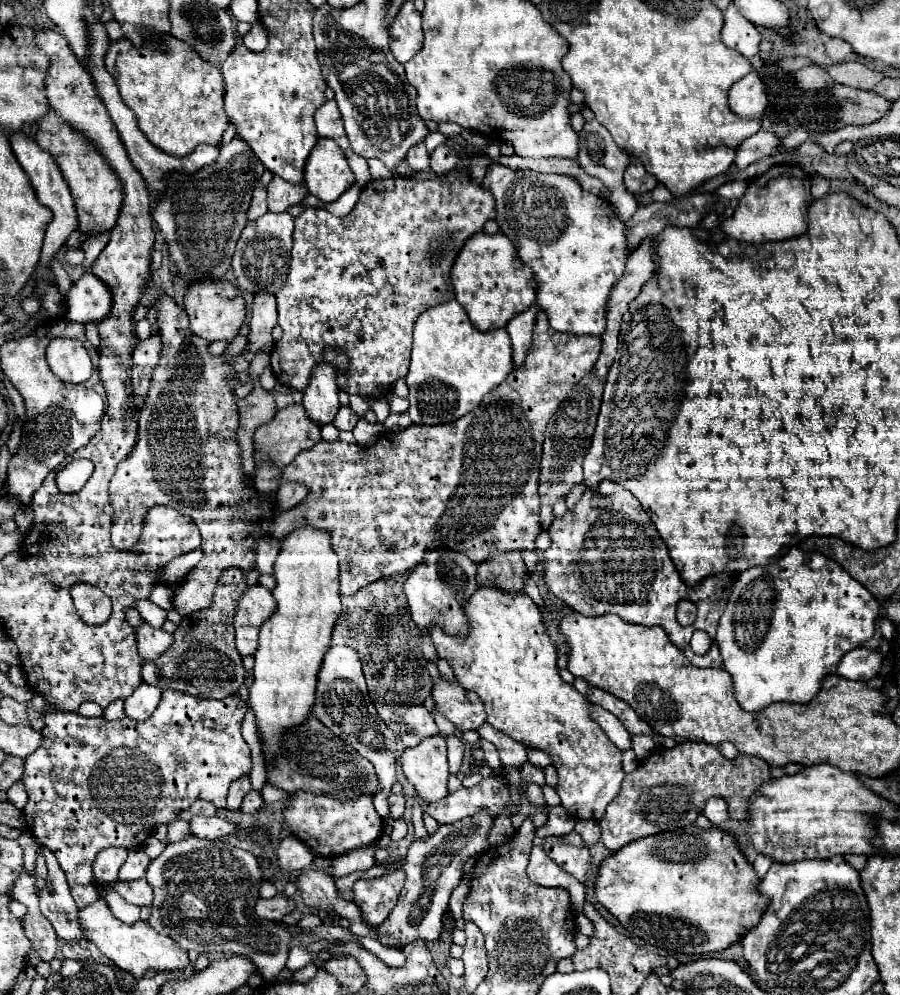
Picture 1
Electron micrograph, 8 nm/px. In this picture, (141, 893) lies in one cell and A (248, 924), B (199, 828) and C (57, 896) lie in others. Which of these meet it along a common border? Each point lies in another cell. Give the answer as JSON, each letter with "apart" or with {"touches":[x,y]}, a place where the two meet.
{"A":{"touches":[152,890]},"B":"apart","C":"apart"}

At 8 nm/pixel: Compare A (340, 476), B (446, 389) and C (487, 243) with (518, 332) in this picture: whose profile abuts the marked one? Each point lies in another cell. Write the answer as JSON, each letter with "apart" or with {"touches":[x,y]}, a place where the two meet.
{"A":{"touches":[534,324]},"B":{"touches":[511,346]},"C":{"touches":[519,313]}}

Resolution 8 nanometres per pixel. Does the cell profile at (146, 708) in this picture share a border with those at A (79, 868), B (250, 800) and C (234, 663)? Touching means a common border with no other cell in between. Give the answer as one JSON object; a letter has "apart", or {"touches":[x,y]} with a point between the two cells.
{"A":{"touches":[150,715]},"B":"apart","C":{"touches":[153,685]}}

